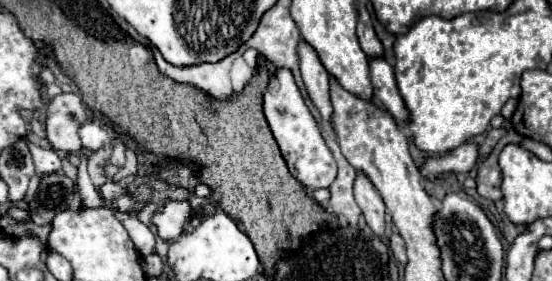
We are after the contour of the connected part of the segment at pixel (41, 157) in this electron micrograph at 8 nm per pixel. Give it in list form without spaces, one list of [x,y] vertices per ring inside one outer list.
[[[33,143],[29,145],[29,149],[31,149],[31,155],[33,155],[33,163],[35,163],[35,175],[31,177],[29,191],[27,191],[27,195],[25,195],[27,201],[31,201],[31,197],[35,195],[35,191],[37,191],[37,187],[39,187],[43,175],[55,173],[55,171],[61,169],[61,159],[59,159],[59,155],[57,155],[55,151],[43,149],[43,147],[33,145]]]

